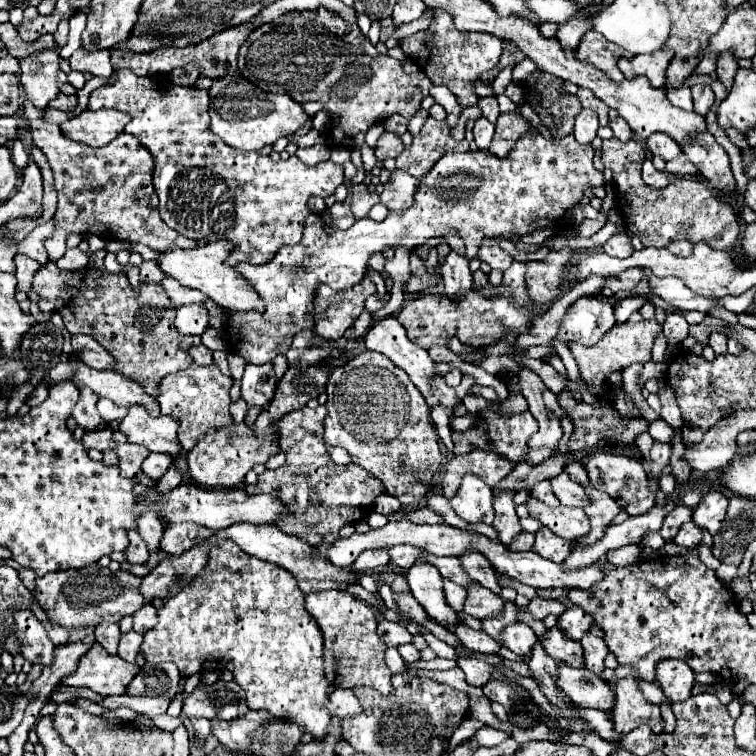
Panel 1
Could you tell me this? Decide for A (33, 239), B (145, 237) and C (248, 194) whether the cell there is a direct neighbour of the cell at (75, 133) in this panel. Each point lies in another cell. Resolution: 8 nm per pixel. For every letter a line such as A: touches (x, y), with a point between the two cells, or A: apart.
A: apart
B: touches (85, 143)
C: touches (114, 109)

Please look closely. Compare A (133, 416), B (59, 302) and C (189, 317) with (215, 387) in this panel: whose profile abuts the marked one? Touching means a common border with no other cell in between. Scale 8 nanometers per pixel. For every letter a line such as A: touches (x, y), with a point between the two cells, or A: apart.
A: touches (177, 429)
B: touches (171, 373)
C: apart

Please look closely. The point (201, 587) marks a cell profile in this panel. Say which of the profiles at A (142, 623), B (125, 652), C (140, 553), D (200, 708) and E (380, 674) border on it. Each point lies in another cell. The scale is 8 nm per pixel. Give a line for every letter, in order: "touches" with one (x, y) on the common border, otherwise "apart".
A: touches (155, 625)
B: touches (141, 643)
C: apart
D: touches (244, 692)
E: touches (323, 640)

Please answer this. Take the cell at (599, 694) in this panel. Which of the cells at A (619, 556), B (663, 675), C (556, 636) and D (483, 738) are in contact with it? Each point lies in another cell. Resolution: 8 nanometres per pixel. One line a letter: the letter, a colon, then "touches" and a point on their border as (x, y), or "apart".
A: apart
B: apart
C: touches (570, 666)
D: apart

